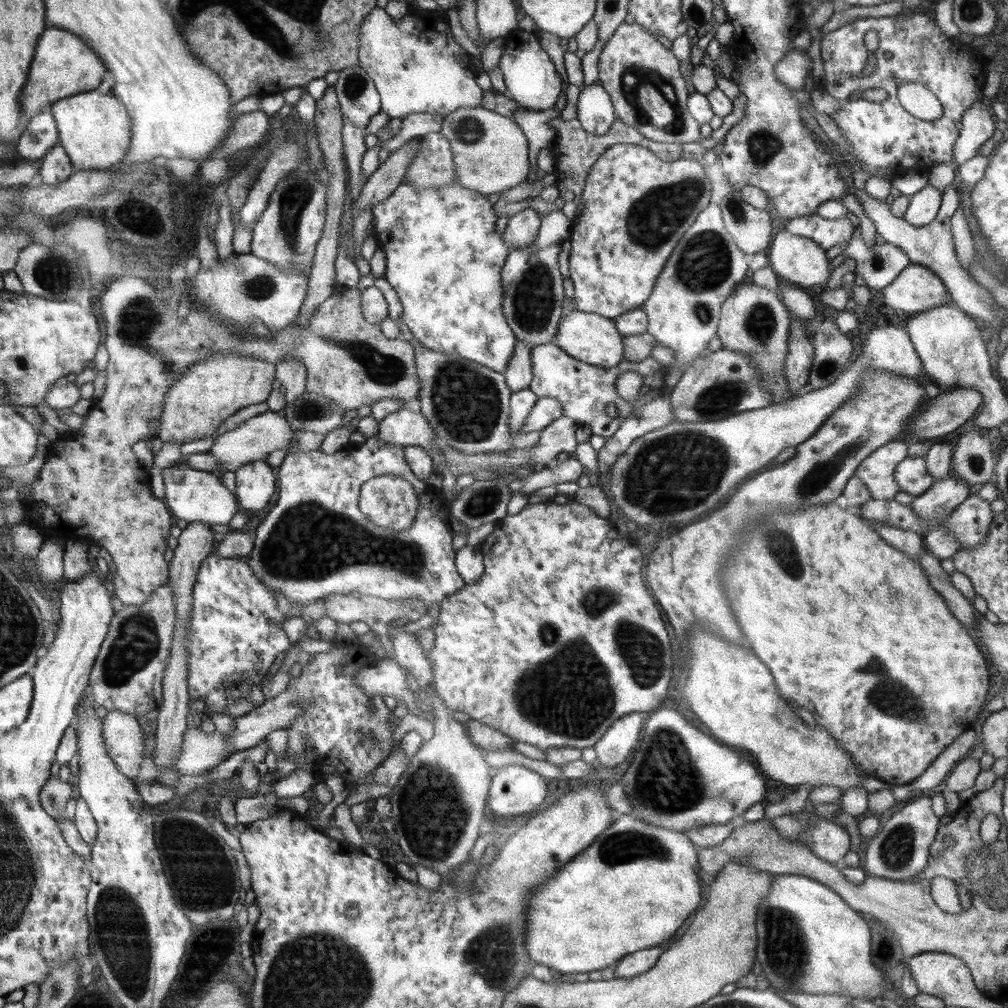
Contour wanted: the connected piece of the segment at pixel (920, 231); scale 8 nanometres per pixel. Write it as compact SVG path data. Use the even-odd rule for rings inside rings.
M951 184L951 186L947 186L943 190L941 193L939 213L930 224L921 227L914 226L906 222L903 218L894 216L885 201L880 202L876 200L864 189L851 187L848 193L853 193L858 198L864 212L866 212L866 216L869 216L870 220L875 224L877 234L881 236L883 243L899 247L912 263L929 268L931 272L934 272L942 280L942 284L946 286L946 292L951 296L952 304L955 307L979 321L980 324L989 325L994 320L996 316L994 314L994 308L997 305L995 298L968 271L964 271L964 268L962 268L957 258L951 231L951 218L961 201L957 184Z

